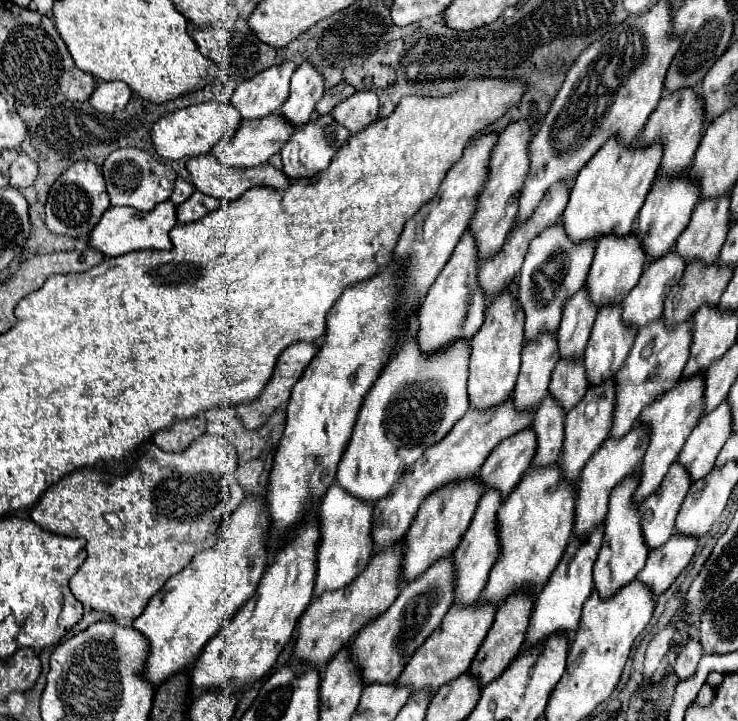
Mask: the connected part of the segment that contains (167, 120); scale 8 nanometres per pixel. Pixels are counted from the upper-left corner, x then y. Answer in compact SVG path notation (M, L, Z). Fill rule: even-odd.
M207 101L199 105L185 107L181 111L175 111L171 115L165 115L153 125L153 145L157 153L165 159L183 159L191 155L211 155L213 145L227 139L237 131L241 123L241 115L227 103L219 101Z

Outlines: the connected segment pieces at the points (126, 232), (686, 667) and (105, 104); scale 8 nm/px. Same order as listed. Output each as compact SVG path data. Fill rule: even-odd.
M171 201L159 203L153 211L137 211L135 207L109 207L97 227L91 231L91 247L99 249L105 257L125 255L137 249L171 249L169 231L177 225L177 207Z
M691 639L689 647L685 647L685 651L681 651L681 655L677 655L677 663L673 663L675 675L679 679L689 679L697 671L697 665L699 665L701 657L703 657L701 643Z
M101 81L97 85L97 89L93 91L93 95L89 97L89 103L97 111L115 113L115 111L121 111L129 103L131 95L133 95L131 87L127 83L123 83L123 81L111 81L111 83Z

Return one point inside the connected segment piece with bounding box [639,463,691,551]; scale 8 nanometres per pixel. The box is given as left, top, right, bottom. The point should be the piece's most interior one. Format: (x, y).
(664, 503)

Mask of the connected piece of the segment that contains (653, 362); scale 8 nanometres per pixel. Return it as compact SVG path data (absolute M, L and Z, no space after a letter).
M653 323L653 327L645 327L635 337L635 345L629 351L629 359L625 367L615 377L615 409L609 437L621 439L633 427L633 419L651 403L655 403L663 393L667 393L677 379L689 357L689 323L685 327L667 329L663 323Z

